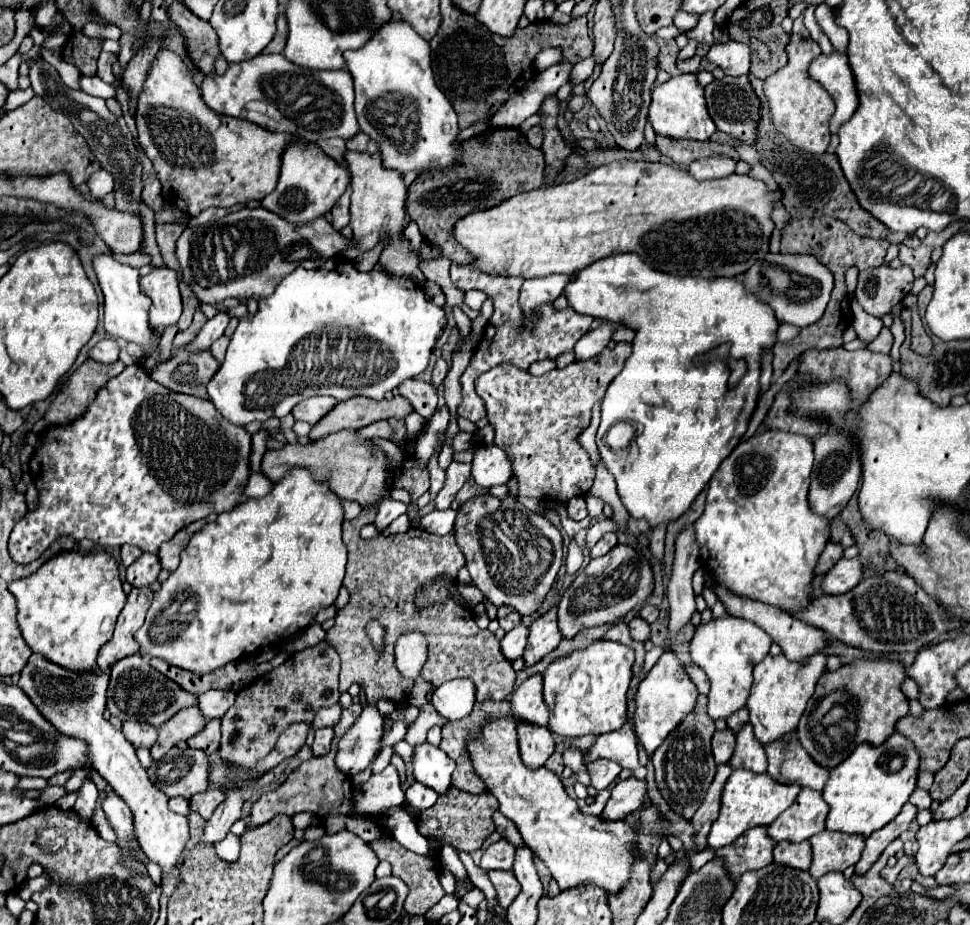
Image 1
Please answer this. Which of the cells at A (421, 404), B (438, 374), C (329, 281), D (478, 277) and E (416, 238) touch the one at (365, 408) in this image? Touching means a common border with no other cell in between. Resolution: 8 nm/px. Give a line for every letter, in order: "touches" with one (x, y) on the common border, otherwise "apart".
A: touches (407, 401)
B: apart
C: touches (362, 395)
D: apart
E: apart

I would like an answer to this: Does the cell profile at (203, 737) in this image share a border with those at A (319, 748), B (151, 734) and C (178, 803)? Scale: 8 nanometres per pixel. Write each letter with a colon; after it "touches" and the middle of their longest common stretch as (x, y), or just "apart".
A: apart
B: apart
C: apart

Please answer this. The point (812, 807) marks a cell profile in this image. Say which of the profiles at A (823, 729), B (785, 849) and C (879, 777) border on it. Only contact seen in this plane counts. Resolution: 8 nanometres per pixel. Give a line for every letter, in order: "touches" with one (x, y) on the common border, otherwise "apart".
A: apart
B: touches (792, 842)
C: touches (826, 806)

